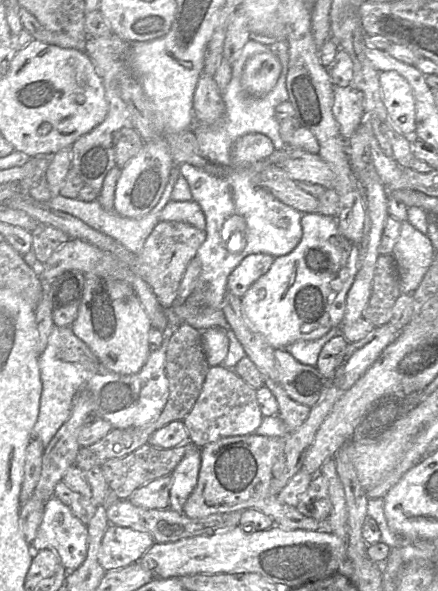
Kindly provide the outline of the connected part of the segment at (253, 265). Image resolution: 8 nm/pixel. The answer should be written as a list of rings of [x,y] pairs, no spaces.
[[[265,253],[246,256],[230,273],[227,280],[227,291],[242,298],[250,286],[271,267],[274,257]]]

